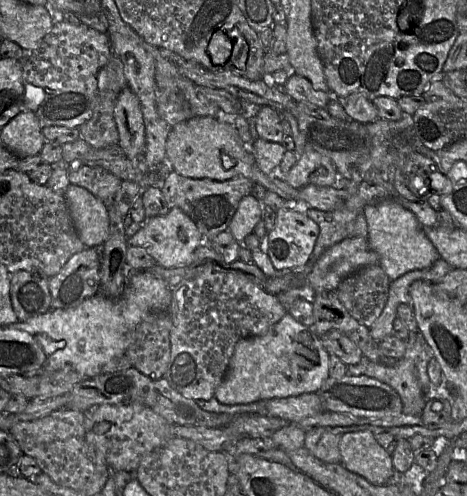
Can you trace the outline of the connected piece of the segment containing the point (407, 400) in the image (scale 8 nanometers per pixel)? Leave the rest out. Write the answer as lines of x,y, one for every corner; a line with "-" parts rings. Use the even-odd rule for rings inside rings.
413,332
406,340
406,352
402,359
393,364
385,364
373,362
364,357
358,364
348,366
348,375
365,375
388,384
398,393
402,400
402,413
420,415
426,403
420,384
424,387
424,392
431,393
434,391
434,386
427,373
430,358
433,358
433,352
424,342
424,338
419,332

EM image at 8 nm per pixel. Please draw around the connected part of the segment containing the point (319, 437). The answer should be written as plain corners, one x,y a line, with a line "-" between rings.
323,427
311,428
305,432
304,447
317,459
338,464
341,462
340,438
340,435

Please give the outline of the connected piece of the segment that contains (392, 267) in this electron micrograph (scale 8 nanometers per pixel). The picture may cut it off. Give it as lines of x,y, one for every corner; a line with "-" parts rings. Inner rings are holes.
380,200
367,204
361,214
368,226
368,242
378,256
378,264
391,281
406,273
431,267
439,253
427,237
424,226
413,212
393,200

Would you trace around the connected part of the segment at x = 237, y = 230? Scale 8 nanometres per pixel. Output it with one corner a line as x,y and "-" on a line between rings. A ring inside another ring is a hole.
247,195
240,201
228,230
236,242
243,243
260,222
261,217
260,202
252,195

